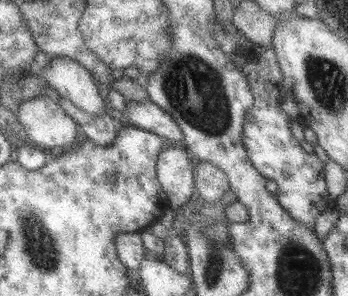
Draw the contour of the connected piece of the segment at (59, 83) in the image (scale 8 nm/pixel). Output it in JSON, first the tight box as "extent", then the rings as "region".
{"extent":[35,57,105,116],"region":[[[55,57],[52,64],[41,72],[35,72],[41,78],[47,79],[50,87],[59,96],[73,102],[78,108],[89,112],[91,116],[105,114],[105,99],[101,96],[97,81],[89,70],[72,59]]]}

